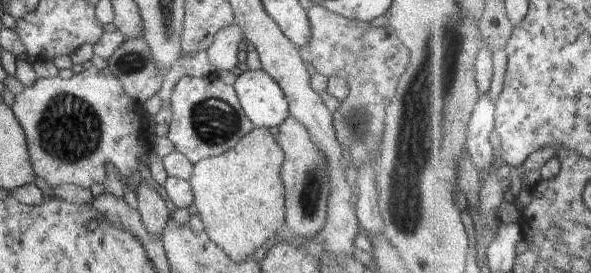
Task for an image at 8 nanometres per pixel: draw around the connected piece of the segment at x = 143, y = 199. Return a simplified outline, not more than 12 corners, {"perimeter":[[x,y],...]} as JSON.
{"perimeter":[[145,181],[137,187],[139,217],[162,237],[170,216],[164,200]]}

